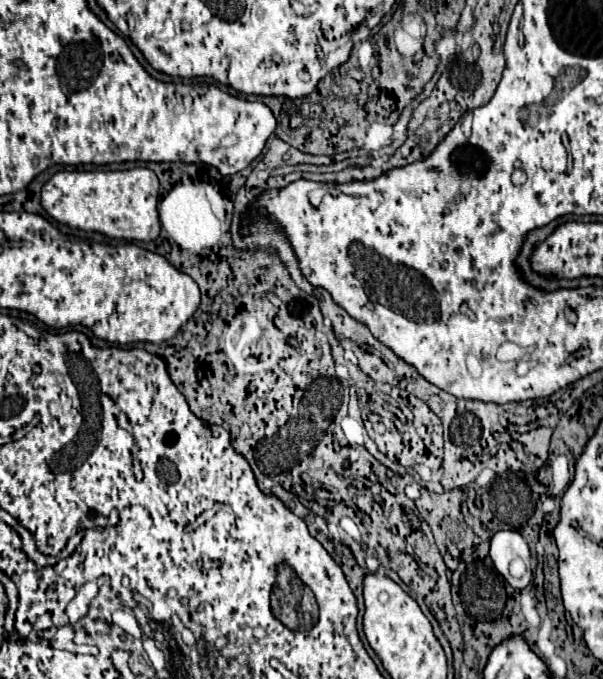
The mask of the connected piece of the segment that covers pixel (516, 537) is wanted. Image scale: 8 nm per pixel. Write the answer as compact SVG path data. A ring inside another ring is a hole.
M498 531L490 539L490 559L496 571L514 587L524 589L532 581L530 549L520 533Z

